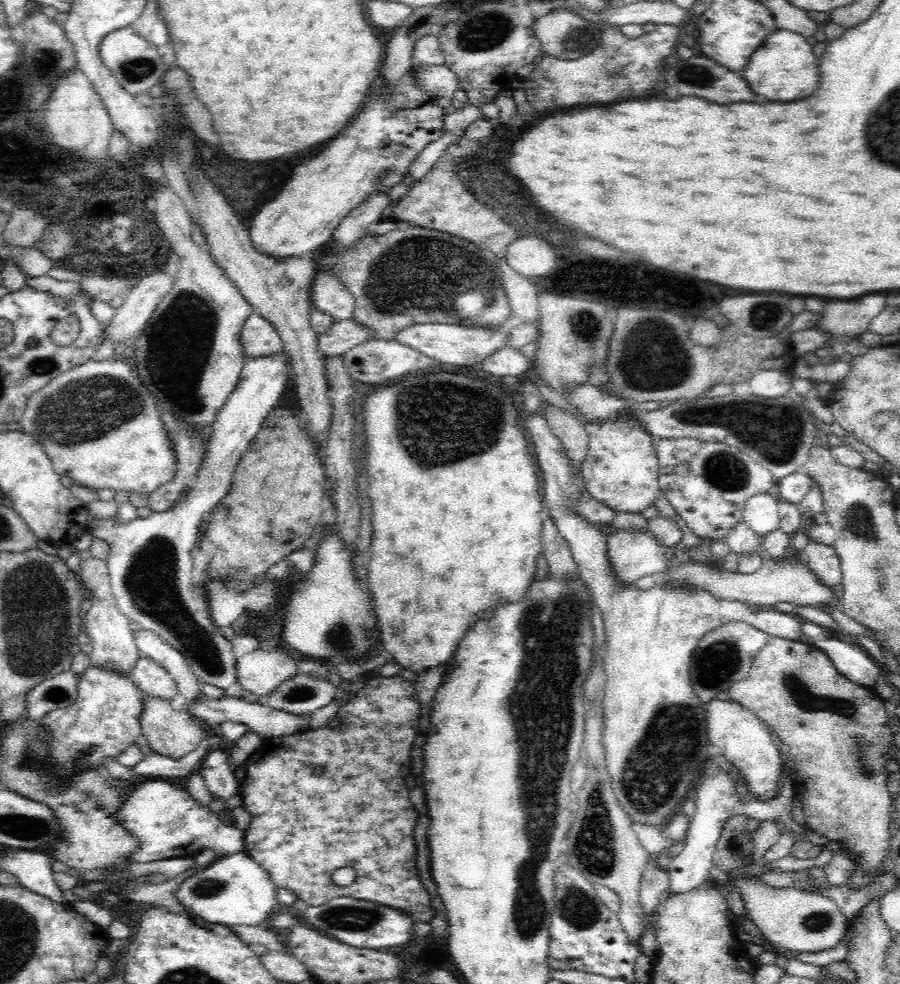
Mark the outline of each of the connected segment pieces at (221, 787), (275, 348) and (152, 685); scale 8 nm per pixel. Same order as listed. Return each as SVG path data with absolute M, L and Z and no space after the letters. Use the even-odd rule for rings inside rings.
M213 748L198 765L199 773L213 798L230 800L240 794L240 784L234 776L233 767L229 761L228 750Z
M255 311L246 319L240 334L240 343L247 358L274 357L282 352L282 338L278 331Z
M140 658L132 667L130 677L147 696L172 700L179 693L172 675L151 658Z

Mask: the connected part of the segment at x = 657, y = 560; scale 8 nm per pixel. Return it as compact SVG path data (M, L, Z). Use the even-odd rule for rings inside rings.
M620 528L616 534L607 536L607 555L611 569L617 578L617 582L621 586L628 586L634 584L636 580L648 574L659 578L667 572L670 566L673 565L673 560L669 559L666 552L672 546L663 546L656 538L651 535L649 530L628 530L627 528Z

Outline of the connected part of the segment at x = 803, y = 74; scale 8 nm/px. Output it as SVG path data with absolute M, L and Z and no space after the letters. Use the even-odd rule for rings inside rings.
M777 29L764 40L762 45L758 46L758 50L752 53L749 60L750 62L747 62L746 68L744 68L744 78L756 94L760 94L768 100L780 100L780 102L798 100L798 98L812 94L814 86L818 84L819 62L816 62L812 44L809 44L806 37L797 32Z

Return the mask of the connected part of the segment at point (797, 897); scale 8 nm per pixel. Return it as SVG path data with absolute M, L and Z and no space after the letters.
M757 878L733 881L738 888L750 920L760 928L762 936L773 945L797 953L818 953L835 948L849 935L849 919L831 898L797 888L772 888Z

